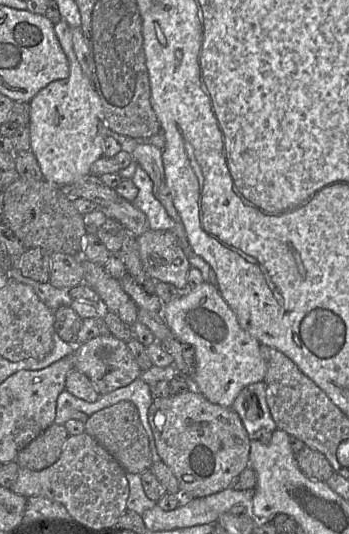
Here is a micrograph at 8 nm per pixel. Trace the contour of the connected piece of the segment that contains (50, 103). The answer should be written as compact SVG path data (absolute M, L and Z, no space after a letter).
M64 19L54 24L60 45L68 59L70 73L65 79L52 81L29 102L30 151L40 166L43 179L57 186L68 188L79 178L91 173L92 164L103 156L103 141L111 133L106 125L100 97L83 72L73 49L71 28Z

